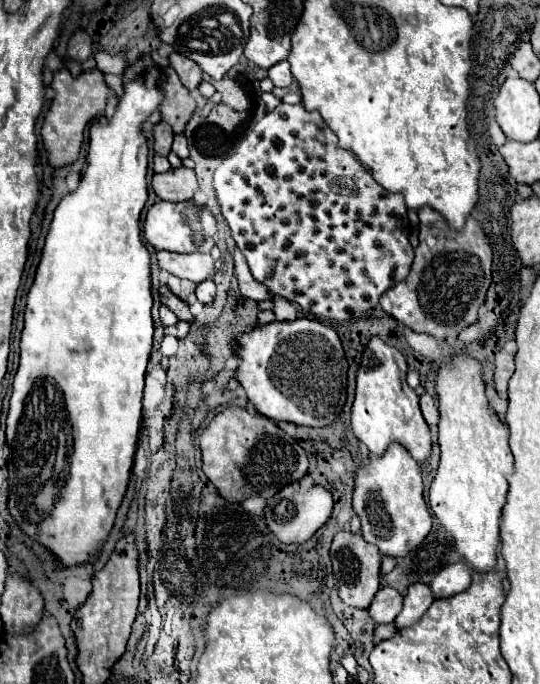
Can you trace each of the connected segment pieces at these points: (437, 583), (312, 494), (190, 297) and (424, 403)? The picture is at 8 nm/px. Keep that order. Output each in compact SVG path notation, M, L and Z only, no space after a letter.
M453 563L435 575L431 589L435 597L451 597L465 591L469 583L471 583L471 567L467 567L467 563Z
M291 483L289 487L283 487L277 495L273 495L265 505L265 523L269 531L281 541L281 543L305 543L325 521L329 519L333 509L333 497L327 489L313 485L309 491L301 491L299 483Z
M169 275L169 277L167 277L167 285L169 285L169 289L171 289L179 299L183 299L187 305L191 305L191 303L197 301L197 299L195 299L195 283L191 283L191 281L187 281L187 279L179 279L179 277Z
M425 393L425 395L419 397L419 405L421 405L421 411L423 411L423 417L425 417L427 425L437 425L439 423L439 411L437 411L435 399Z

